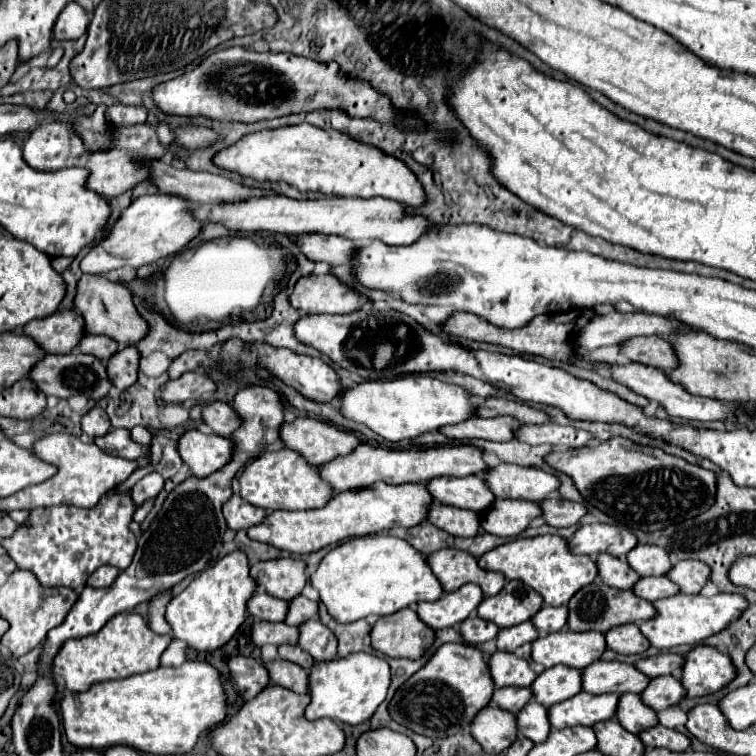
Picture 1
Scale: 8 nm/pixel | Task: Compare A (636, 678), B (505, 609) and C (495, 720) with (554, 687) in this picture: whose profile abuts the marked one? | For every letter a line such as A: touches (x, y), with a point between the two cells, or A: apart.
A: touches (581, 679)
B: apart
C: apart

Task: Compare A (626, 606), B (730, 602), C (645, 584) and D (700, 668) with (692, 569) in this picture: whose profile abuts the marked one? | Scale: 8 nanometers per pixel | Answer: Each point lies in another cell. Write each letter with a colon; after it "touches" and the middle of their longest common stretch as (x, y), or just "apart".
A: apart
B: touches (687, 593)
C: touches (674, 582)
D: apart

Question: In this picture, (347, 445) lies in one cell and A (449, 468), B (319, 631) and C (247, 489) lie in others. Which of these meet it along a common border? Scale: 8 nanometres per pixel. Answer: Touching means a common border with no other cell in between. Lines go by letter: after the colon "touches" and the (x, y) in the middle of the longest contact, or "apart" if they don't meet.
A: touches (342, 455)
B: apart
C: touches (302, 455)

